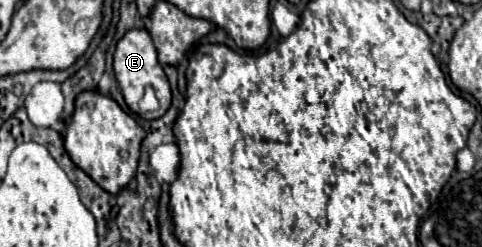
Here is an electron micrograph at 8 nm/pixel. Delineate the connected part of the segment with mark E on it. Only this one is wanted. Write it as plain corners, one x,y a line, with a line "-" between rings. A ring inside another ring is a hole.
130,29
116,45
116,51
114,51
114,77
120,85
120,91
124,95
124,101
126,105
138,113
138,101
142,99
144,95
144,89
150,85
154,91
156,91
156,97
160,101
160,109
150,113
150,117
146,119
158,119
166,113
166,109
170,107
170,99
172,99
172,93
170,93
170,85
168,85
168,77
162,69
162,65
158,63
156,59
156,49
154,49
154,43
152,43
152,37
148,35
146,29

